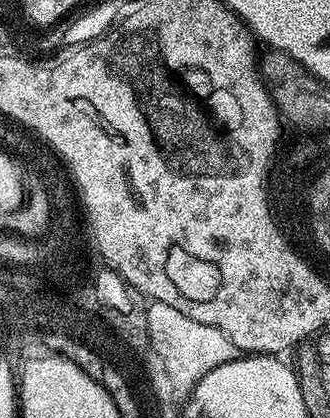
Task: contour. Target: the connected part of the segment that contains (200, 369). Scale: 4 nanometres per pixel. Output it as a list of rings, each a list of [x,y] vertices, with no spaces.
[[[152,302],[149,307],[146,331],[151,338],[156,339],[156,346],[159,346],[160,353],[166,356],[165,365],[168,370],[171,370],[175,387],[192,388],[196,378],[206,376],[206,372],[237,358],[238,351],[234,340],[230,340],[226,332],[210,324],[190,320],[190,316],[178,312],[178,308],[170,308],[170,304]]]

